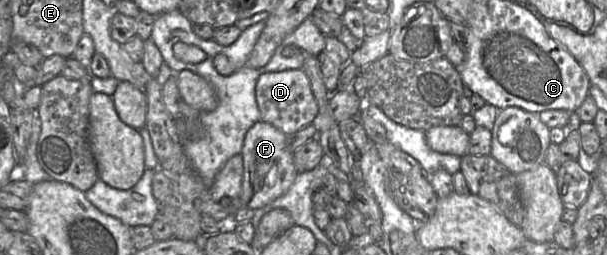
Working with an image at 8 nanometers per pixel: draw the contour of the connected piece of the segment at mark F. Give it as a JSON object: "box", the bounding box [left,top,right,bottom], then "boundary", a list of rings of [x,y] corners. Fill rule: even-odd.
{"box":[201,120,298,221],"boundary":[[[262,120],[256,122],[246,133],[241,155],[243,158],[243,180],[241,186],[241,194],[239,199],[233,199],[231,208],[224,208],[219,202],[213,199],[208,199],[201,204],[202,215],[208,215],[216,221],[235,215],[235,213],[242,207],[247,207],[253,210],[259,209],[271,203],[276,198],[283,195],[293,184],[298,172],[294,165],[293,153],[287,149],[286,134],[273,125]]]}

